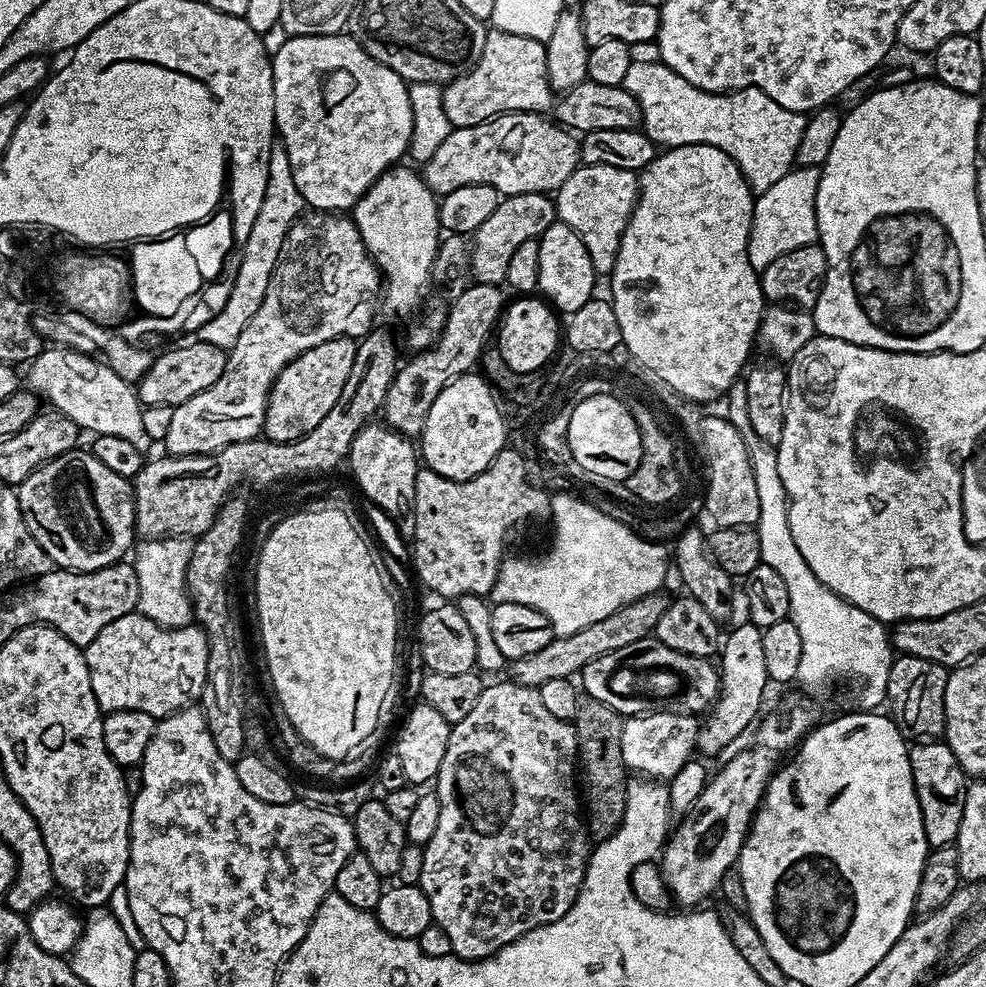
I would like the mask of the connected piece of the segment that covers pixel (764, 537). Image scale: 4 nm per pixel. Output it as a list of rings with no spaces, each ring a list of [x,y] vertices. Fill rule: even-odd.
[[[743,379],[732,383],[726,393],[728,421],[742,434],[754,470],[754,486],[758,486],[758,522],[754,525],[758,534],[760,563],[778,570],[786,582],[786,594],[790,594],[788,619],[794,622],[802,638],[802,662],[798,662],[798,684],[808,692],[824,692],[839,680],[856,680],[860,687],[859,707],[876,710],[885,703],[888,694],[890,666],[894,659],[890,632],[881,620],[875,620],[866,610],[858,610],[846,602],[834,590],[830,590],[806,566],[798,546],[794,546],[794,534],[790,534],[788,521],[788,495],[782,486],[782,473],[778,466],[775,447],[754,432],[750,426],[750,413],[746,407],[746,386]],[[880,704],[880,705],[879,705]]]

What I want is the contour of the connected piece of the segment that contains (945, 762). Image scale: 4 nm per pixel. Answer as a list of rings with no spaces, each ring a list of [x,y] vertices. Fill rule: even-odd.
[[[928,738],[909,747],[910,774],[922,810],[922,826],[926,830],[929,849],[941,848],[947,844],[955,845],[958,838],[958,826],[962,826],[962,806],[966,773],[954,758],[954,750],[945,744],[943,739]]]

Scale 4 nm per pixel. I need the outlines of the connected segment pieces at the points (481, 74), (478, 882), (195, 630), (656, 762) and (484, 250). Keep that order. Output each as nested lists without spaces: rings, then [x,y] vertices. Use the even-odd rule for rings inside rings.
[[[488,32],[482,50],[482,58],[466,75],[443,85],[444,97],[442,106],[446,106],[446,118],[450,118],[453,128],[469,128],[485,124],[488,120],[502,115],[504,112],[538,112],[547,113],[552,104],[554,89],[550,86],[546,74],[545,41],[526,38],[509,32]]]
[[[504,678],[501,684],[489,683],[482,690],[482,694],[478,694],[478,703],[470,709],[470,714],[466,714],[462,722],[451,725],[451,729],[452,733],[446,742],[446,754],[434,781],[434,791],[438,798],[438,827],[434,830],[434,838],[430,838],[430,842],[423,845],[424,857],[419,886],[426,898],[430,898],[434,923],[442,926],[442,930],[446,930],[450,938],[452,955],[475,962],[496,955],[499,948],[505,948],[507,944],[512,944],[538,926],[558,922],[562,914],[566,914],[566,910],[574,906],[586,874],[590,837],[582,815],[582,796],[578,791],[576,725],[562,718],[554,718],[554,714],[548,713],[542,703],[539,688],[514,684],[508,678]]]
[[[139,610],[110,622],[110,626],[106,626],[106,630],[102,630],[98,634],[98,638],[94,638],[94,642],[90,642],[88,647],[83,649],[84,661],[90,670],[90,686],[94,690],[94,698],[98,698],[101,713],[107,714],[109,712],[117,712],[118,710],[138,710],[142,714],[163,718],[171,712],[178,711],[180,708],[195,705],[197,703],[196,699],[200,695],[203,697],[208,687],[208,646],[208,635],[205,634],[203,628],[195,623],[187,624],[185,628],[163,628],[158,626],[158,622],[143,616]]]
[[[645,712],[629,716],[622,726],[622,762],[625,769],[657,776],[661,782],[672,779],[694,756],[694,737],[698,731],[695,715],[686,712]]]
[[[531,192],[503,197],[498,210],[494,210],[494,214],[490,214],[490,218],[486,218],[486,222],[482,222],[482,226],[478,226],[478,230],[471,237],[471,279],[477,284],[503,285],[506,281],[506,266],[510,266],[510,257],[514,255],[514,250],[518,250],[522,242],[539,238],[555,223],[556,201],[551,195]]]

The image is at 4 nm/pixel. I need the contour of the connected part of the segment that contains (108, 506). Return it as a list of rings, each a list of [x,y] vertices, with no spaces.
[[[73,450],[53,460],[47,460],[18,485],[16,497],[22,510],[22,518],[34,534],[38,546],[46,550],[53,565],[60,570],[93,572],[111,564],[121,563],[129,555],[137,539],[135,526],[135,494],[133,481],[114,474],[110,466],[102,466],[90,450]]]

